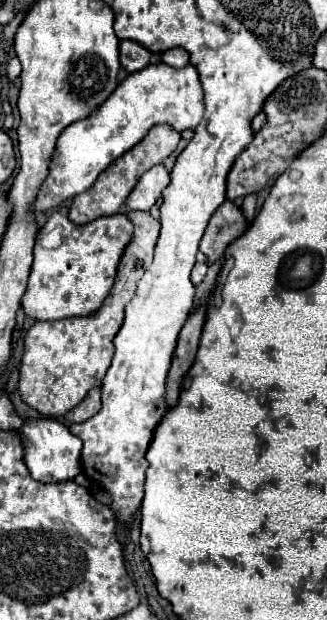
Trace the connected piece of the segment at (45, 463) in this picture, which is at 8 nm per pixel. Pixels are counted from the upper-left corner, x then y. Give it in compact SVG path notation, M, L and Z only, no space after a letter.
M33 419L25 423L19 433L25 445L25 465L35 481L61 483L81 473L81 439L71 435L63 423L55 419Z

